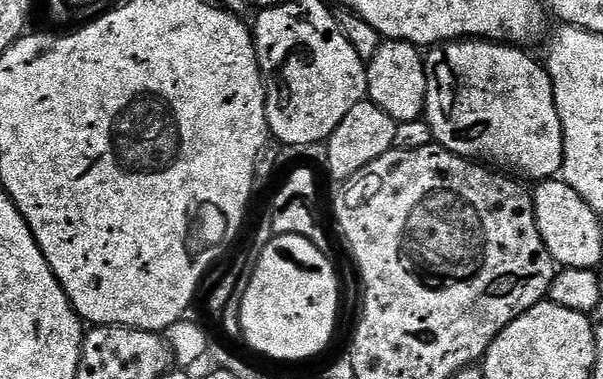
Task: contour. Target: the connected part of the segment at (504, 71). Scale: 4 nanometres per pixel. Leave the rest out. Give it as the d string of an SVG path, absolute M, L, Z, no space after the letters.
M459 39L433 46L424 57L424 119L432 127L435 142L442 148L485 163L495 170L505 171L515 178L541 183L561 174L564 139L560 115L556 111L552 79L546 73L545 64L541 60L533 61L526 53L529 52L525 48L485 39Z

